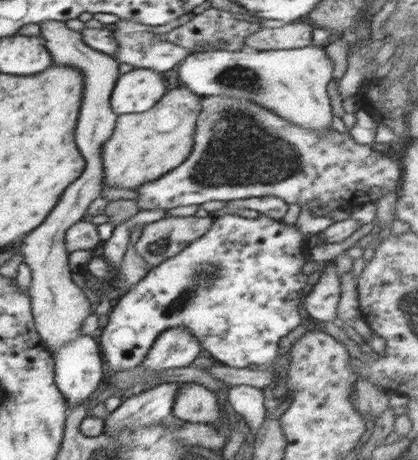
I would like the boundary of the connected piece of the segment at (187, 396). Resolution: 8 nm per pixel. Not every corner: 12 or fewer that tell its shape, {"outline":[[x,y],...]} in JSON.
{"outline":[[180,385],[172,413],[191,423],[223,418],[215,392]]}

